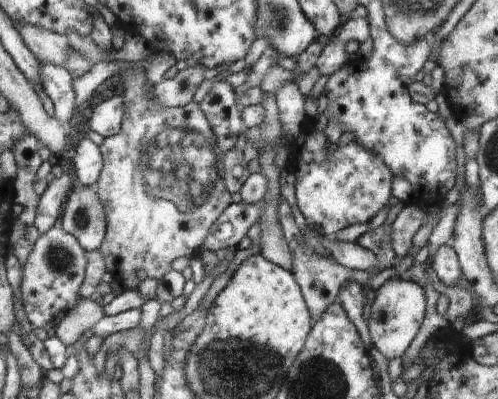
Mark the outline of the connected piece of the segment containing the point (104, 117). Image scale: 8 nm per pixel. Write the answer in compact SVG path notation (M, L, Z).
M115 95L94 108L88 125L90 130L94 130L106 139L119 132L123 115L124 96Z

